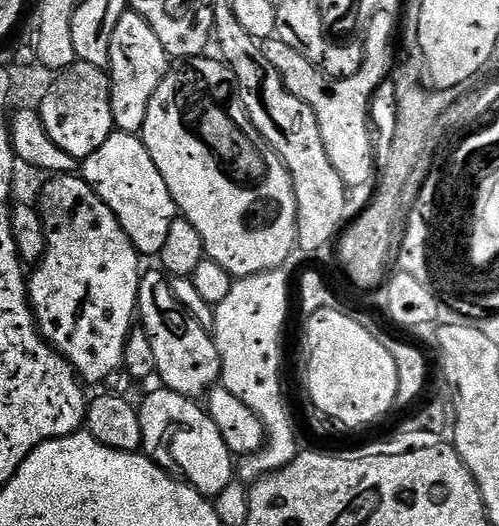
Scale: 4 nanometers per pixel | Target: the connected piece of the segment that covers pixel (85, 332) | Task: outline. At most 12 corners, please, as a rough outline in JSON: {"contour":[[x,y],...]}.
{"contour":[[79,175],[37,200],[35,323],[88,386],[123,369],[141,254]]}

